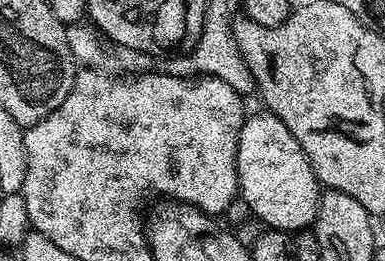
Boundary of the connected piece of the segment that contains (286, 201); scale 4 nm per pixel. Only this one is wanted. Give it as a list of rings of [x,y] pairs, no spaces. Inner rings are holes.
[[[260,111],[250,112],[245,118],[241,134],[239,135],[239,147],[237,148],[237,188],[240,200],[244,201],[245,208],[262,221],[262,226],[271,229],[282,229],[290,235],[308,230],[317,218],[319,199],[323,192],[323,186],[317,180],[315,171],[295,135],[287,131],[285,124],[274,113]]]

